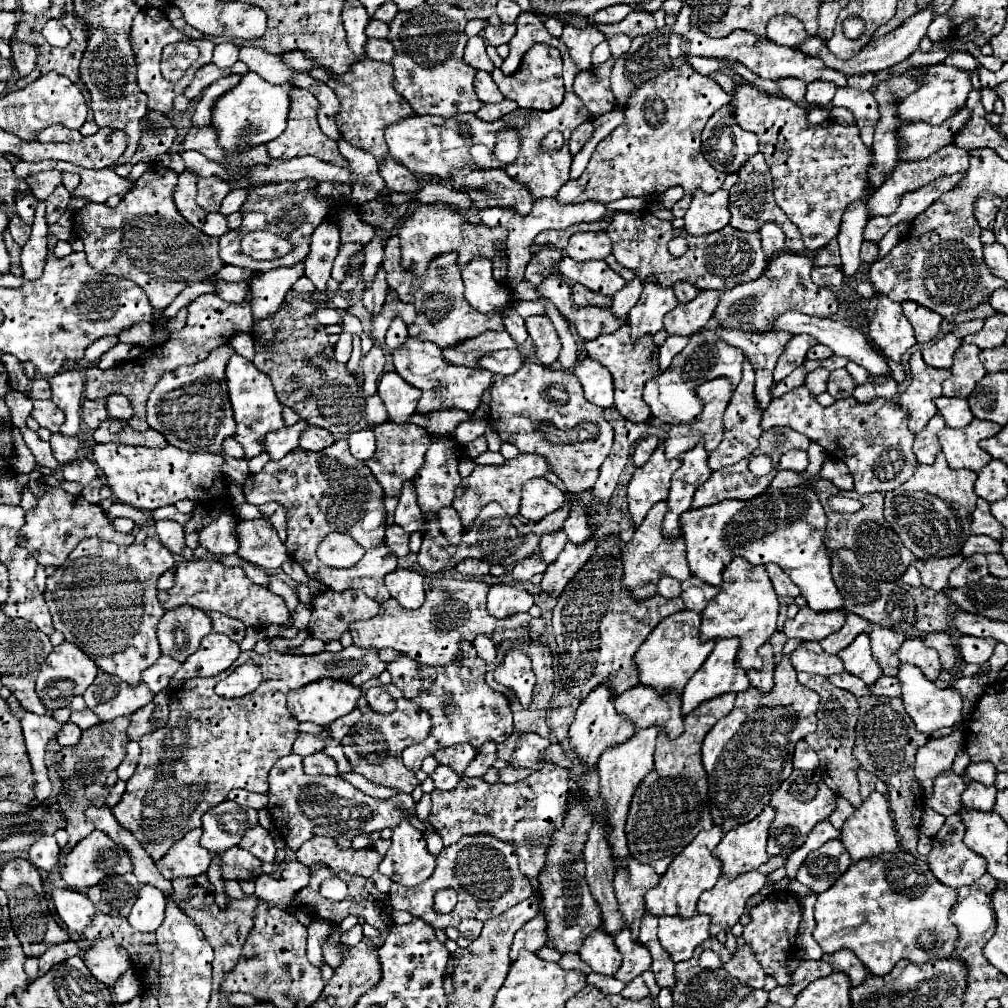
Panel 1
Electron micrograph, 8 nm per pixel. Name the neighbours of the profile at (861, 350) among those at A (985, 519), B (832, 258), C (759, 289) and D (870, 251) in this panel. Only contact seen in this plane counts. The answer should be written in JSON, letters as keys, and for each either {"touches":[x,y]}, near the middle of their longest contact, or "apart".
{"A":"apart","B":"apart","C":{"touches":[797,311]},"D":"apart"}

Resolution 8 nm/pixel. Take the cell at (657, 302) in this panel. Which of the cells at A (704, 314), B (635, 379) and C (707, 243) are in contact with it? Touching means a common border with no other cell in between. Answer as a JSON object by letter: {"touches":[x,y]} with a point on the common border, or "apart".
{"A":{"touches":[666,314]},"B":{"touches":[639,337]},"C":{"touches":[658,283]}}

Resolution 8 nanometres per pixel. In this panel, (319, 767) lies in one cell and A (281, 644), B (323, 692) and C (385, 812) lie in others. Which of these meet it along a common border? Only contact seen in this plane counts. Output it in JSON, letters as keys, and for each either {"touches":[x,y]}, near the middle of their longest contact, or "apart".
{"A":"apart","B":"apart","C":{"touches":[314,775]}}

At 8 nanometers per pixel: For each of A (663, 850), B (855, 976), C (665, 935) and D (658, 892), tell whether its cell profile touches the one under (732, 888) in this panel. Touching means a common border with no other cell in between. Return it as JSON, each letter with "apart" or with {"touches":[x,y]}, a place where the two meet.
{"A":"apart","B":"apart","C":{"touches":[709,921]},"D":{"touches":[705,891]}}

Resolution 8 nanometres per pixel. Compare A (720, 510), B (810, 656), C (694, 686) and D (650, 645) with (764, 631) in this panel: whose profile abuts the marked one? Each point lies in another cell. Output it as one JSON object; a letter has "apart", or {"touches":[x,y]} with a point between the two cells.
{"A":{"touches":[733,559]},"B":"apart","C":{"touches":[736,652]},"D":{"touches":[699,629]}}

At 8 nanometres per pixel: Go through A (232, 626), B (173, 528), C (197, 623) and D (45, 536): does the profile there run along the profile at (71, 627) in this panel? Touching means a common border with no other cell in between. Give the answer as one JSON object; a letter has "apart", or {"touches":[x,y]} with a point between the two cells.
{"A":"apart","B":{"touches":[164,545]},"C":{"touches":[156,633]},"D":{"touches":[96,537]}}

